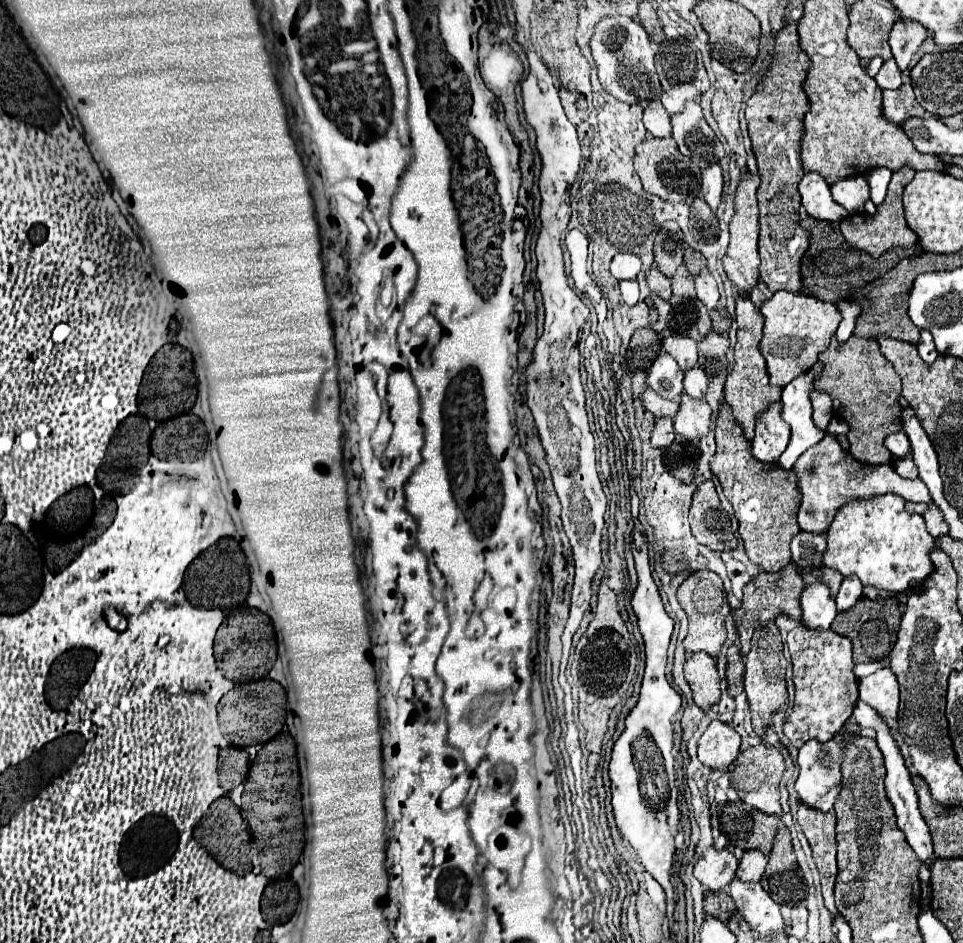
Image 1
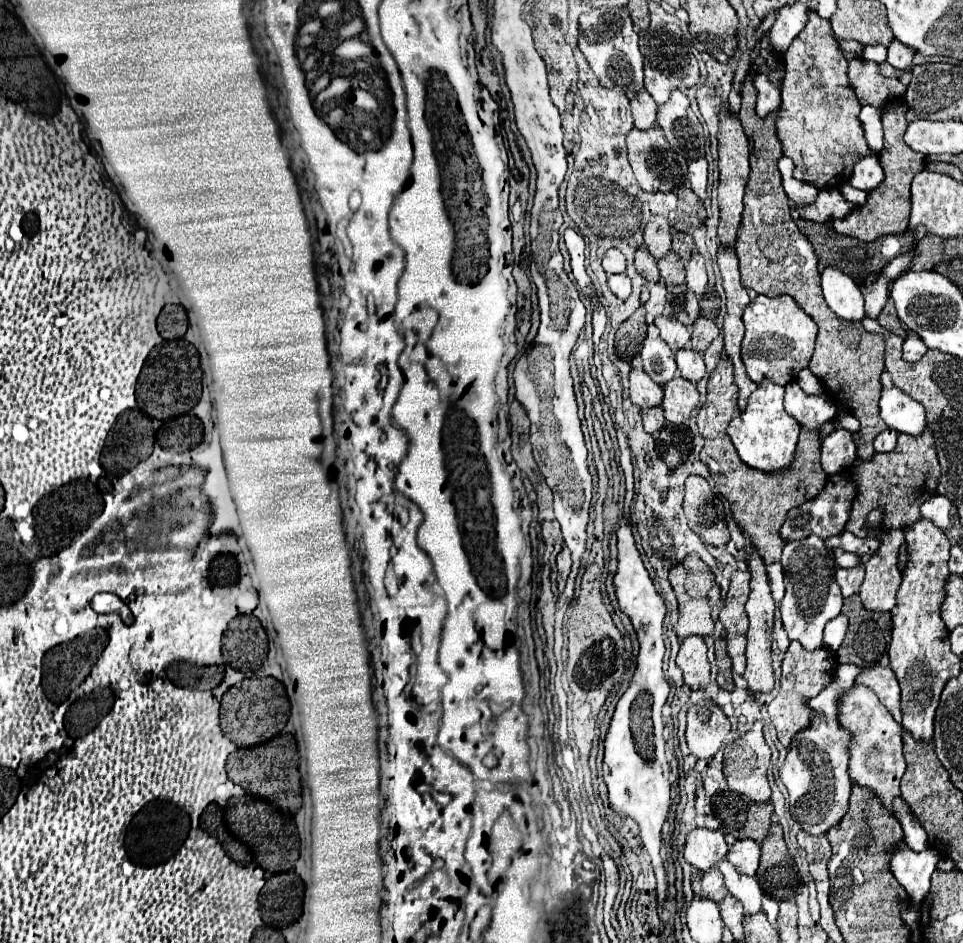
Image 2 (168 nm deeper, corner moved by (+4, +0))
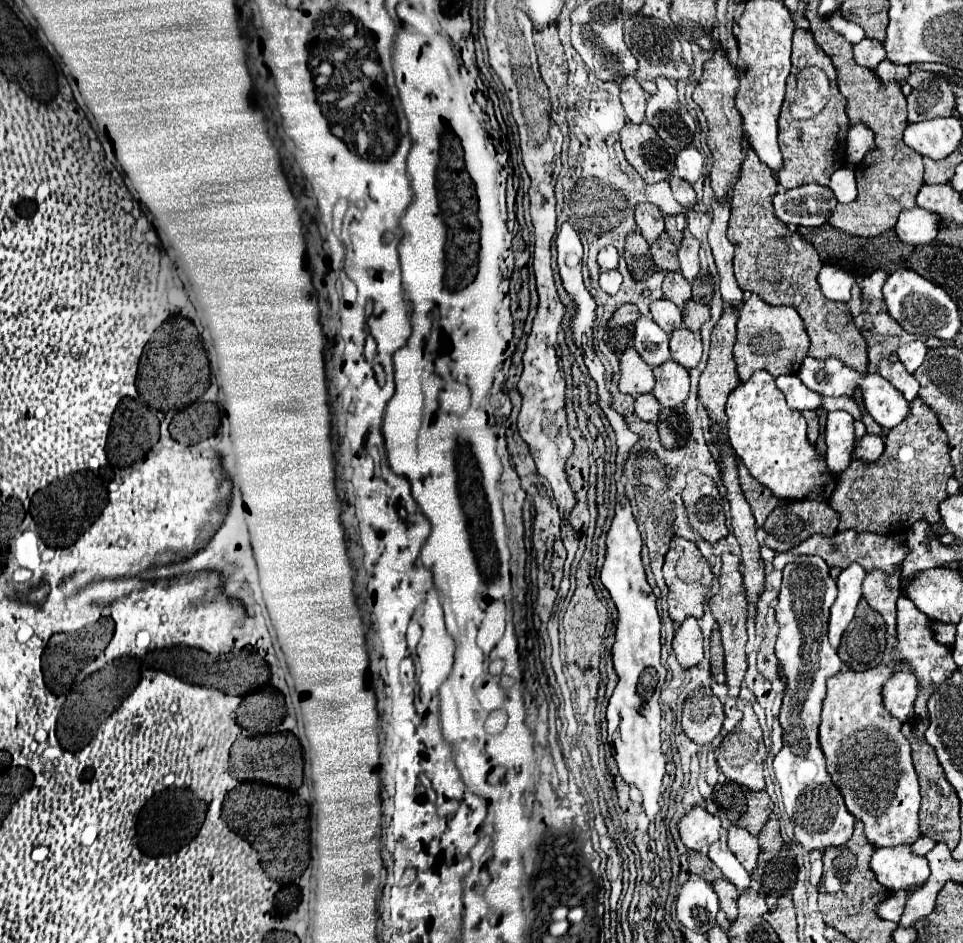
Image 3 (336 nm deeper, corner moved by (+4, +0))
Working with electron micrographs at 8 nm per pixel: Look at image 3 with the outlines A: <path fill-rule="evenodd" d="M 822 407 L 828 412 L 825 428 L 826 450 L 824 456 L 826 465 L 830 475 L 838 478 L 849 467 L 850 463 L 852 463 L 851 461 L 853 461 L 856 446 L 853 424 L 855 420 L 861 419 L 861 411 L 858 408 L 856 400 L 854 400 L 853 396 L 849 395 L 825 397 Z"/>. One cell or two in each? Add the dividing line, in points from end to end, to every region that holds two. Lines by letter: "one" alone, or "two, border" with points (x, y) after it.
A: two, border (828, 412), (834, 409), (843, 409), (854, 420)

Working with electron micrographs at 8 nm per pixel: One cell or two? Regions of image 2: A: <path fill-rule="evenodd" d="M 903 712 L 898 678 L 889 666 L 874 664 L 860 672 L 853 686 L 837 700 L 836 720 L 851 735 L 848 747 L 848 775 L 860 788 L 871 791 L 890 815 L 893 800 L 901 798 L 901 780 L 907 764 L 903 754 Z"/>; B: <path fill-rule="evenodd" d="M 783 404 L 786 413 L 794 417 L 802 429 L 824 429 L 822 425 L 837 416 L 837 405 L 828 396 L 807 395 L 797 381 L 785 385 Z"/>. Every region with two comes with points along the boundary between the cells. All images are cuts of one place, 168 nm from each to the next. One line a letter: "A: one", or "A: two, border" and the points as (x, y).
A: two, border (855, 682), (860, 682), (867, 686), (876, 695), (889, 714), (900, 724)
B: one

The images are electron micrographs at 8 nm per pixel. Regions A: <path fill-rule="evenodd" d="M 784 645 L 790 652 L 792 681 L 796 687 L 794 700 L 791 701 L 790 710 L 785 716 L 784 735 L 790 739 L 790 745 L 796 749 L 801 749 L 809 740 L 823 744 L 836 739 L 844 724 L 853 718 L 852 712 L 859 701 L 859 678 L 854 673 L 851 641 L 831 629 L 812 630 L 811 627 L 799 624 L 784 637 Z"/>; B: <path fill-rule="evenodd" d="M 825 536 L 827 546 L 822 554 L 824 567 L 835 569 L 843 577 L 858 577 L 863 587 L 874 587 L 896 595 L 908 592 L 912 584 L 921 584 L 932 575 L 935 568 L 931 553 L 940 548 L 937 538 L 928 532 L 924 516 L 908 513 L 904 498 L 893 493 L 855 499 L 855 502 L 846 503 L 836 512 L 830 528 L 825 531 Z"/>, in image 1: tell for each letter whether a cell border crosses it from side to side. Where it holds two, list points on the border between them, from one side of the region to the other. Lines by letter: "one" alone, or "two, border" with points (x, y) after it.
A: one
B: one

